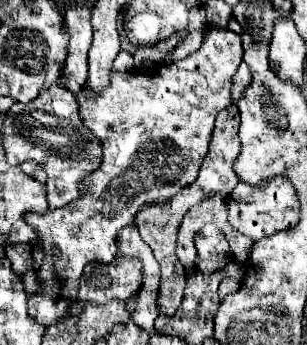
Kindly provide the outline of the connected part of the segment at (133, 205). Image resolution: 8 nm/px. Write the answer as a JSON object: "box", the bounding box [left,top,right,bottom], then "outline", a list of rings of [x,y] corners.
{"box":[26,26,242,326],"outline":[[[208,26],[204,30],[204,42],[200,50],[190,54],[186,60],[160,64],[158,70],[142,68],[136,72],[134,70],[114,72],[110,86],[98,98],[94,98],[94,94],[90,94],[90,90],[86,88],[80,92],[84,96],[84,100],[78,100],[80,116],[84,120],[84,126],[102,142],[102,162],[98,170],[82,178],[80,188],[84,196],[80,196],[78,200],[70,202],[64,208],[50,210],[46,214],[36,214],[36,212],[26,214],[26,222],[40,234],[44,250],[44,262],[36,272],[40,292],[28,294],[28,312],[36,322],[40,322],[42,326],[50,326],[68,316],[72,298],[78,294],[82,270],[90,262],[114,260],[118,252],[116,236],[122,228],[132,224],[134,214],[146,204],[170,200],[174,194],[182,192],[198,178],[202,160],[208,154],[214,120],[220,110],[232,104],[230,98],[232,76],[238,72],[240,64],[242,64],[240,36],[228,28]]]}

